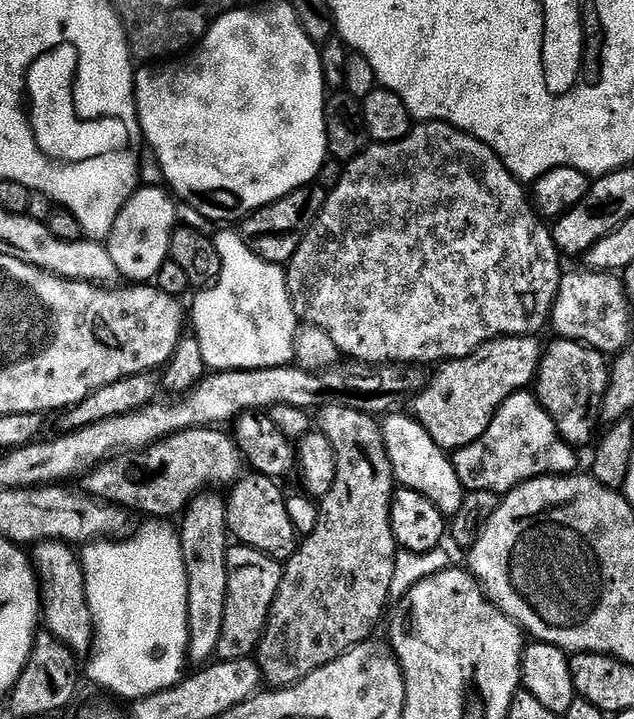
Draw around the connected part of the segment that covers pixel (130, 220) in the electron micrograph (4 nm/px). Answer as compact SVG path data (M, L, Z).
M137 187L136 191L132 193L132 197L124 203L124 208L116 219L116 225L112 227L112 235L106 240L107 250L116 263L117 273L121 277L129 276L132 279L129 281L132 282L148 282L160 273L162 265L171 257L172 236L175 235L178 227L178 221L176 221L177 201L174 199L173 193L168 190L163 192L160 188L144 187Z

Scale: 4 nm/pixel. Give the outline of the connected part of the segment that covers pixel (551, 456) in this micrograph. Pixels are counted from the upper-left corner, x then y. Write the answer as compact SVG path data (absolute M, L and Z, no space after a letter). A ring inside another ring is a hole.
M521 390L496 411L496 417L482 438L459 449L457 456L460 457L455 457L454 463L465 489L503 494L539 476L575 473L576 452L577 449L561 435L559 425L536 392Z

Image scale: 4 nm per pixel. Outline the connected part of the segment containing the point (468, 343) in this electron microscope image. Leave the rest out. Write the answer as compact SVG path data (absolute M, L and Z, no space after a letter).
M440 120L417 123L412 134L405 140L369 143L367 150L347 165L343 178L329 191L322 214L290 261L291 271L296 271L296 276L300 279L300 288L304 291L308 312L312 315L311 323L332 335L345 357L373 366L389 362L405 366L412 366L417 362L424 365L431 360L447 362L468 356L478 350L481 344L487 344L489 340L499 340L502 336L540 334L544 327L549 327L553 305L558 299L558 289L562 281L561 257L549 225L543 224L545 221L538 212L536 217L524 188L525 185L516 179L516 175L489 144L483 144L479 138L465 132L463 128L455 128L454 125L444 124Z

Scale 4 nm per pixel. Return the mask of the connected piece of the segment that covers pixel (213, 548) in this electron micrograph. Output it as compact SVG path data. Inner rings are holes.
M204 492L197 496L185 509L180 525L185 555L191 556L187 563L190 580L189 661L194 664L209 663L219 651L221 635L224 633L225 610L228 608L230 533L227 526L227 501L223 495L220 497L214 493Z

